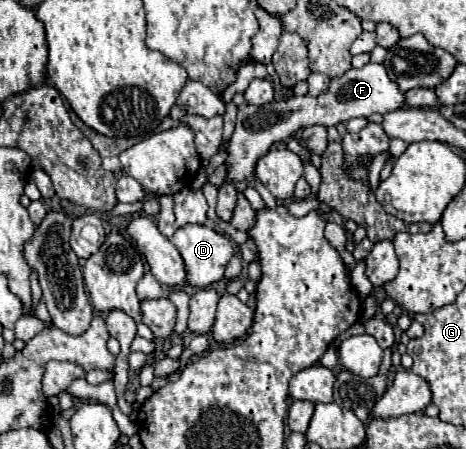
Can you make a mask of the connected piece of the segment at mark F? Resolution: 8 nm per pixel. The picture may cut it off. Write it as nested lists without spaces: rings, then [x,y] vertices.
[[[373,62],[365,64],[359,70],[351,68],[341,78],[331,80],[327,92],[317,98],[307,94],[307,96],[293,96],[293,98],[281,100],[281,102],[269,102],[265,106],[243,104],[243,106],[239,106],[237,126],[231,136],[231,144],[229,144],[227,162],[231,164],[231,168],[229,168],[227,178],[233,182],[241,182],[241,180],[253,176],[257,160],[275,142],[281,142],[281,140],[293,136],[301,128],[315,126],[315,124],[335,126],[339,122],[347,122],[349,118],[357,118],[357,116],[367,118],[375,112],[387,114],[387,112],[399,110],[403,106],[405,106],[405,92],[401,92],[399,86],[395,86],[395,82],[391,82],[383,64],[373,64]]]

